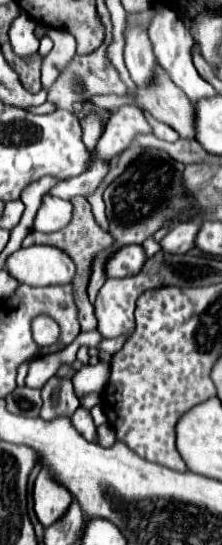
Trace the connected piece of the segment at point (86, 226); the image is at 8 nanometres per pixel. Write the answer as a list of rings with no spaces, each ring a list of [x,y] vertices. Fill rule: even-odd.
[[[76,196],[76,198],[72,198],[72,204],[74,204],[74,216],[72,216],[72,222],[70,222],[66,228],[62,228],[62,230],[58,230],[58,232],[52,232],[52,234],[40,234],[40,232],[32,230],[32,232],[24,238],[22,246],[48,244],[48,246],[56,246],[56,248],[64,250],[64,252],[72,258],[72,262],[76,264],[76,274],[74,274],[74,280],[72,280],[74,302],[76,302],[76,308],[78,308],[80,328],[82,328],[82,332],[88,332],[88,330],[94,330],[94,328],[96,328],[94,306],[90,304],[88,294],[86,294],[86,286],[88,286],[88,278],[90,278],[90,262],[92,262],[92,258],[94,258],[96,252],[100,252],[100,250],[104,250],[104,248],[108,248],[108,246],[112,244],[112,236],[110,236],[108,232],[104,232],[104,230],[96,224],[96,220],[94,220],[94,216],[92,216],[92,208],[90,208],[90,204],[88,204],[86,198]]]

